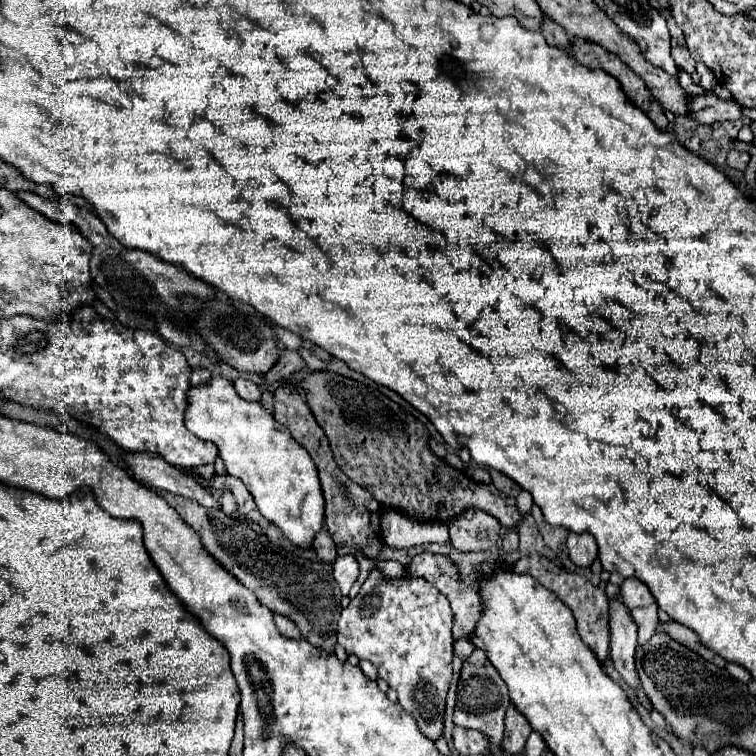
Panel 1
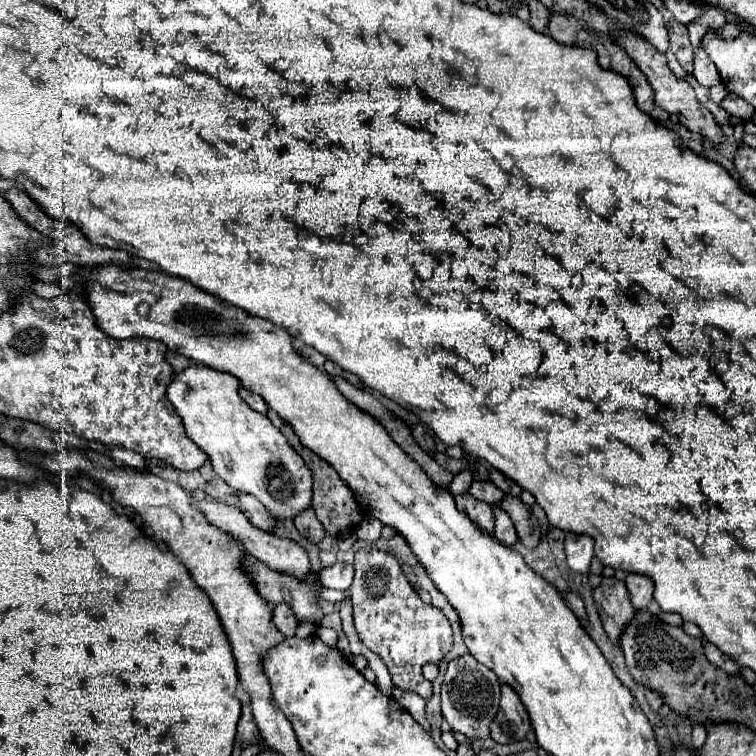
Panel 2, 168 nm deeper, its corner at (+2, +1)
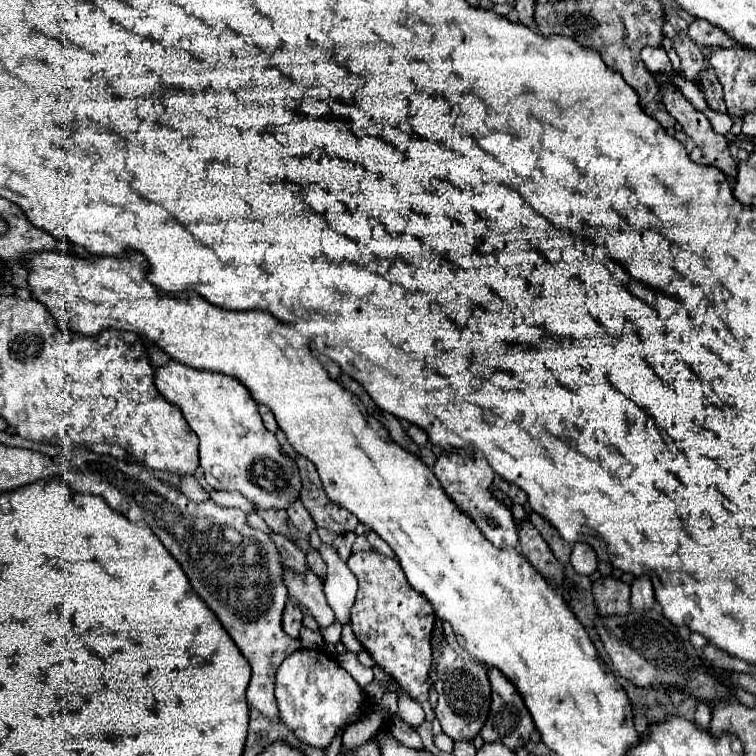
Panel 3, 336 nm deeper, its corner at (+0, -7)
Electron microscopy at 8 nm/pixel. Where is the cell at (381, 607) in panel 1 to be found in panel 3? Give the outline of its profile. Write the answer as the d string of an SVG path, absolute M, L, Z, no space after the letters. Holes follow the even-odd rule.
M356 551L348 557L348 567L358 579L358 593L350 609L350 625L356 639L414 701L428 699L428 671L432 665L432 631L436 623L434 609L422 593L412 589L400 569L400 563L378 551Z

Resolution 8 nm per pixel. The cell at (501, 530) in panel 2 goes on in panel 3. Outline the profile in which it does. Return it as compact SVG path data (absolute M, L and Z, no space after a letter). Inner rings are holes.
M442 453L438 455L438 461L434 465L434 473L438 481L442 483L444 491L454 499L454 503L472 517L476 527L482 531L482 535L494 545L494 547L516 547L518 545L518 527L512 519L510 509L500 503L490 487L494 481L494 469L488 465L484 457L464 457L460 453Z

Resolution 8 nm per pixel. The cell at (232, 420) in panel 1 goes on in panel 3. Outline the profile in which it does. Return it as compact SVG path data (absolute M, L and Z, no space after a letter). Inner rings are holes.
M170 361L162 367L154 367L154 383L158 391L166 397L168 403L174 403L190 429L200 439L200 467L204 469L206 483L216 491L238 491L246 499L254 501L258 509L286 509L290 503L298 499L298 465L282 451L276 435L266 431L262 425L258 403L252 399L250 391L234 377L214 371L198 371L194 367L182 365L178 361Z

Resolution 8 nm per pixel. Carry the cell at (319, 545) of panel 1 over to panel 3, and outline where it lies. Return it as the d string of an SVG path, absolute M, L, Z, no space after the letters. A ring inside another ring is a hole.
M294 501L286 511L288 511L288 519L292 521L292 525L294 525L296 529L300 529L302 533L310 535L310 533L316 529L310 513L306 513L306 507L304 507L300 501Z

